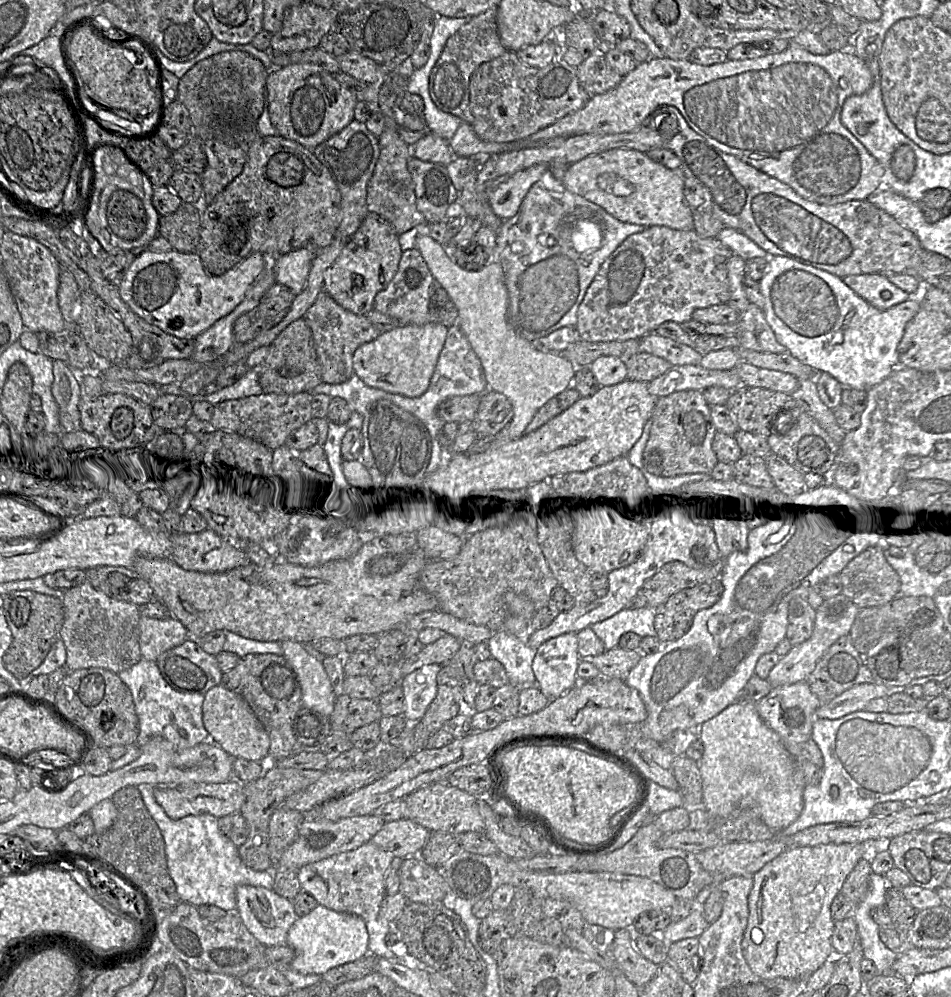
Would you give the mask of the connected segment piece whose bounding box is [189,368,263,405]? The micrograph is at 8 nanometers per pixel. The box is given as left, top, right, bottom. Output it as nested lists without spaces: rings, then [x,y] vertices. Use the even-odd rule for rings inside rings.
[[[249,368],[246,374],[231,386],[220,388],[211,395],[195,395],[189,397],[192,403],[206,401],[216,405],[226,400],[240,399],[262,393],[263,391],[259,384],[258,369]]]

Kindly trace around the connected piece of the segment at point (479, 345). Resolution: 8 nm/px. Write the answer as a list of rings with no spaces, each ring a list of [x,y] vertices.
[[[429,234],[417,238],[417,247],[435,281],[447,291],[457,309],[456,325],[478,356],[487,389],[502,393],[511,402],[513,418],[507,425],[509,437],[514,440],[524,431],[536,412],[551,398],[573,385],[575,368],[560,353],[536,350],[530,341],[518,335],[508,321],[509,297],[501,264],[490,261],[480,271],[465,271],[453,263],[443,245]]]

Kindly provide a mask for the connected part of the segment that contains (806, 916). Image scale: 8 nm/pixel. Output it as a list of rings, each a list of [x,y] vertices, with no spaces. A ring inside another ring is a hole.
[[[887,842],[790,848],[755,873],[748,897],[748,922],[741,942],[743,956],[752,972],[764,979],[806,980],[833,958],[832,901],[858,862],[871,858],[879,850],[887,850]]]

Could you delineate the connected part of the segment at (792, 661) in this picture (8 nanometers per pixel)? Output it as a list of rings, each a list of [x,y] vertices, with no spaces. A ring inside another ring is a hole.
[[[843,594],[825,599],[816,609],[815,623],[811,637],[805,642],[793,646],[770,671],[767,680],[773,688],[806,681],[813,672],[818,660],[826,650],[840,637],[848,635],[859,607]]]

